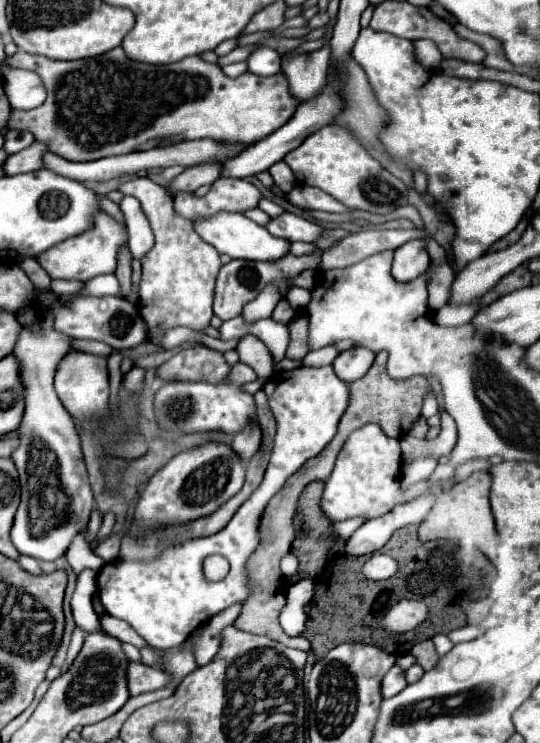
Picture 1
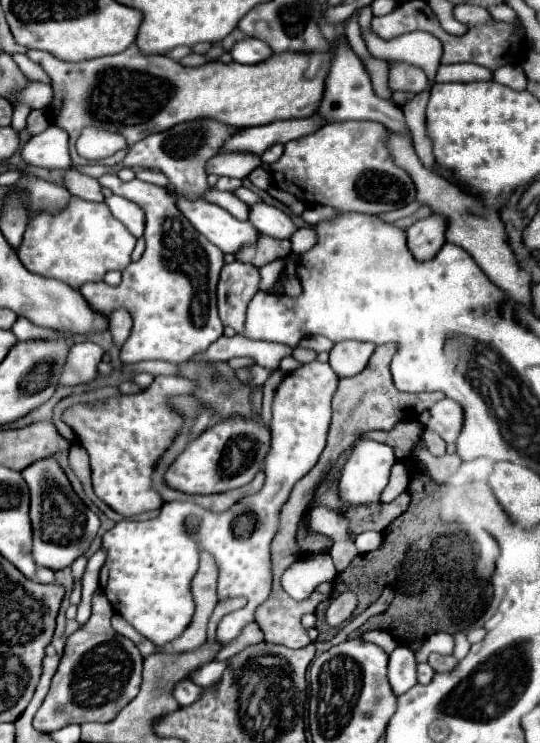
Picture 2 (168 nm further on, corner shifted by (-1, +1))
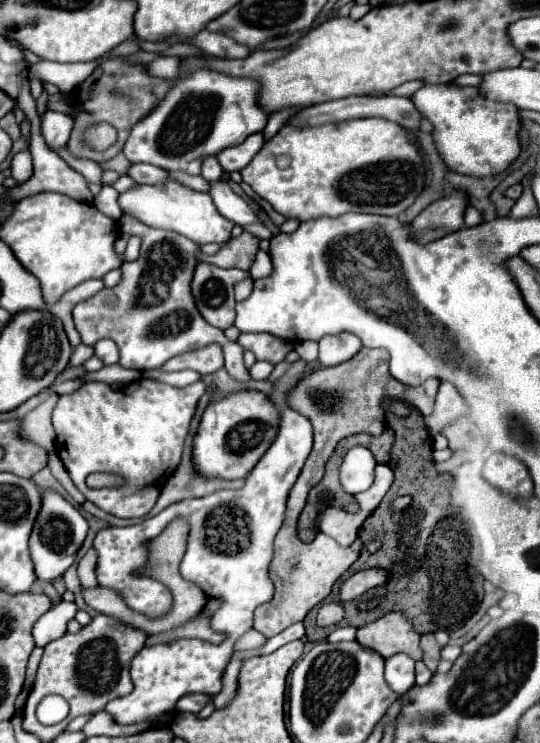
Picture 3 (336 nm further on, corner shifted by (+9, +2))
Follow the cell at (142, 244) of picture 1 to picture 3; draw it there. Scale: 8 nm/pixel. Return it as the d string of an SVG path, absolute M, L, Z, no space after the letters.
M102 186L102 192L98 196L94 196L94 202L92 202L102 214L106 214L108 218L112 220L120 220L122 216L122 208L118 204L118 192L112 188L112 186Z

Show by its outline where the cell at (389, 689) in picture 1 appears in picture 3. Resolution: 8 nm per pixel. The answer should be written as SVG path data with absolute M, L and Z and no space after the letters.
M394 654L384 664L384 678L396 694L404 694L414 686L414 660L408 654Z

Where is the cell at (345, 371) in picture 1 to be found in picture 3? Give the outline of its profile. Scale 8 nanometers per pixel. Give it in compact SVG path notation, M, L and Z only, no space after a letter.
M342 332L340 336L324 336L320 340L320 364L322 366L338 366L358 354L362 342L358 336Z

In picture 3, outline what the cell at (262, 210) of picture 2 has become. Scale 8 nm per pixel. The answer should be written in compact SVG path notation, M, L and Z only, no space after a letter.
M222 180L212 182L210 196L212 196L216 208L220 210L220 214L226 216L228 220L232 220L234 224L248 226L248 224L260 222L260 216L238 194L234 194L226 182L222 182Z

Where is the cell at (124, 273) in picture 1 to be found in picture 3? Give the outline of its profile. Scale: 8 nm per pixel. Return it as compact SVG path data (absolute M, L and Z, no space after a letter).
M102 338L102 340L98 340L94 346L94 356L98 356L106 366L108 364L116 364L118 362L118 346L110 340L110 338Z

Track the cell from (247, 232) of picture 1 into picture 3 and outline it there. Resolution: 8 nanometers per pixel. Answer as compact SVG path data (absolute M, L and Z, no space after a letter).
M140 184L132 192L120 194L120 206L124 212L136 216L140 222L154 226L154 228L164 228L178 232L194 242L202 244L222 244L228 240L228 218L224 218L218 208L214 206L212 198L204 192L194 192L188 190L182 184L164 184L164 186L146 186Z

